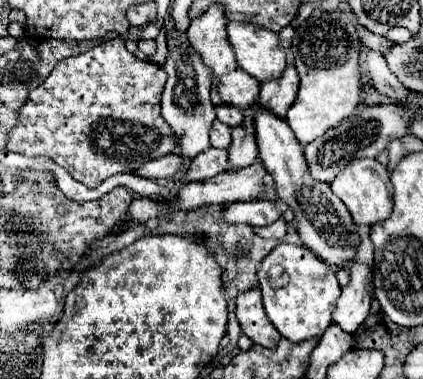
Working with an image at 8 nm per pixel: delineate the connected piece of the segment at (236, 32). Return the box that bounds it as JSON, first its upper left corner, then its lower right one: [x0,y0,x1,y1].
[228,22,286,82]

